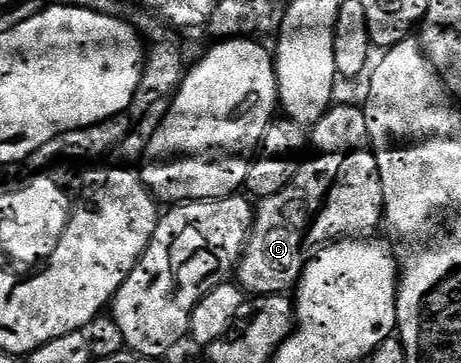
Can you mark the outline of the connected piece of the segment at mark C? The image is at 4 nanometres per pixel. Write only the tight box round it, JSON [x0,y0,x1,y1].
[236,103,386,297]

